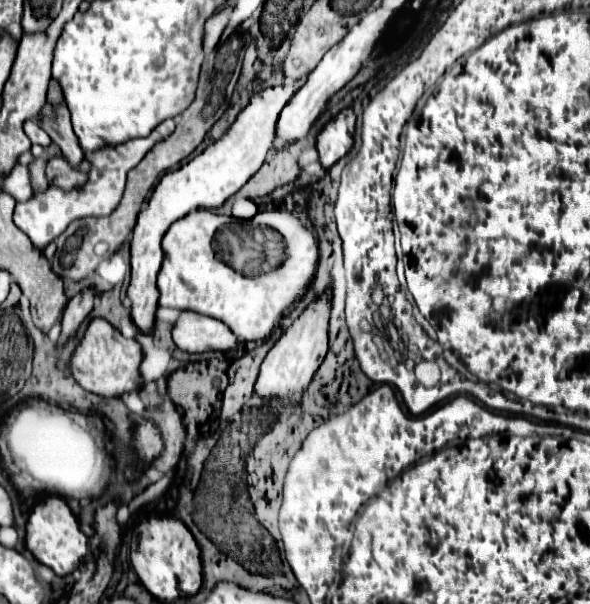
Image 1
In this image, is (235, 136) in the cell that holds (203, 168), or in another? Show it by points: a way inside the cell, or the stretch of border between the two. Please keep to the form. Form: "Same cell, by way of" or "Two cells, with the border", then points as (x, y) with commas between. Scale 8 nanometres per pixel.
Same cell, by way of (220, 155)

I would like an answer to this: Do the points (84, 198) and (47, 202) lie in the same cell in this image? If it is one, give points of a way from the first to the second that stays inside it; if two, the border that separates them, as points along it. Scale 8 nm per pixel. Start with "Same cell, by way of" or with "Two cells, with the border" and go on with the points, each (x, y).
Same cell, by way of (73, 202)

